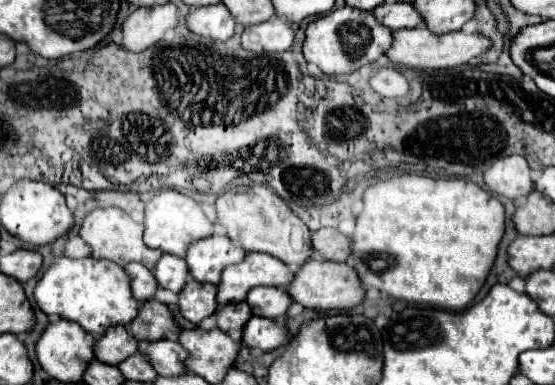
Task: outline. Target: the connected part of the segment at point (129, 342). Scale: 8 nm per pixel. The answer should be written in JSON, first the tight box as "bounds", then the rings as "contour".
{"bounds":[94,326,138,366],"contour":[[[124,326],[110,328],[106,336],[96,340],[96,346],[94,346],[96,360],[110,364],[110,366],[118,366],[122,360],[132,356],[136,350],[138,350],[138,340],[130,336]]]}

